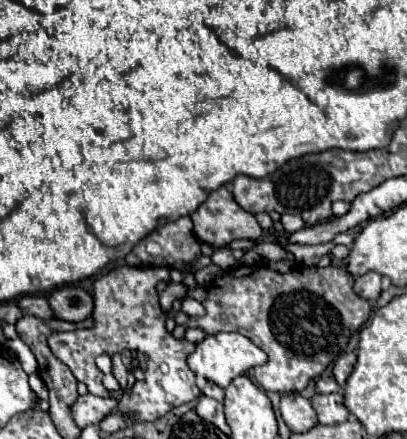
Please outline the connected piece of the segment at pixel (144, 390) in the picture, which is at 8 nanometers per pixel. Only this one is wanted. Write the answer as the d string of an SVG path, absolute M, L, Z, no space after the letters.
M115 266L107 274L101 274L93 284L93 300L95 300L95 326L89 330L73 330L73 332L57 332L51 334L47 344L53 356L63 362L77 380L83 380L91 394L109 396L103 388L101 378L103 372L95 366L95 358L99 354L115 354L123 350L143 352L147 356L147 372L143 382L135 382L129 394L123 390L113 392L119 400L119 412L127 412L133 422L151 422L165 416L171 408L191 402L201 396L195 374L187 366L187 356L195 350L195 344L187 340L175 340L165 328L165 316L157 300L157 282L169 280L167 268L137 268L137 266Z

